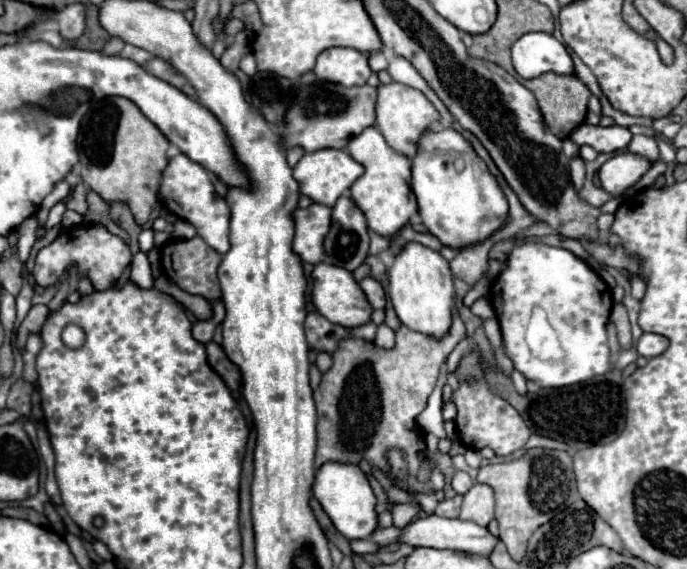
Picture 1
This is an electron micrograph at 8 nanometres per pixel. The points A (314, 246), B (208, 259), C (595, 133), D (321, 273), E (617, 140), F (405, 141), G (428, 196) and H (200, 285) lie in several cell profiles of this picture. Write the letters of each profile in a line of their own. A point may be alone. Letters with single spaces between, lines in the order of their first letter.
A
B H
C E
D
F
G

